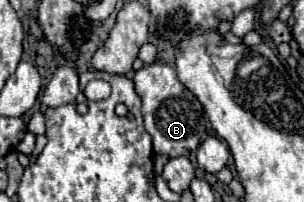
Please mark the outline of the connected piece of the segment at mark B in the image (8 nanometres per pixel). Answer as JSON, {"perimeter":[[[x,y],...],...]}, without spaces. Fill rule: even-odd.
{"perimeter":[[[164,63],[144,65],[134,73],[136,93],[142,99],[142,115],[146,131],[152,135],[152,145],[156,153],[170,157],[190,155],[198,149],[206,137],[206,119],[200,101],[178,81],[176,69]]]}

